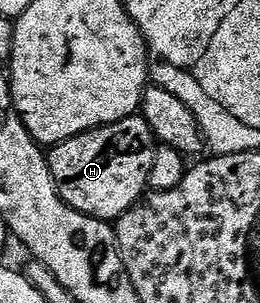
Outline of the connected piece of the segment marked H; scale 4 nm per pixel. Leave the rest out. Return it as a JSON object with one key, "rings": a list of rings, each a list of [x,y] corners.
{"rings":[[[133,116],[130,118],[124,118],[121,122],[114,123],[113,126],[99,126],[93,130],[84,130],[81,132],[81,134],[74,136],[70,140],[59,142],[57,146],[51,147],[51,149],[47,151],[48,167],[54,176],[54,184],[62,196],[62,200],[70,208],[74,208],[78,212],[82,212],[91,218],[97,218],[98,220],[112,224],[115,223],[116,219],[120,218],[124,213],[126,213],[139,198],[144,197],[146,191],[149,189],[148,177],[150,176],[151,168],[154,165],[155,152],[157,147],[158,141],[156,139],[156,135],[152,133],[150,124],[148,124],[141,116]]]}

